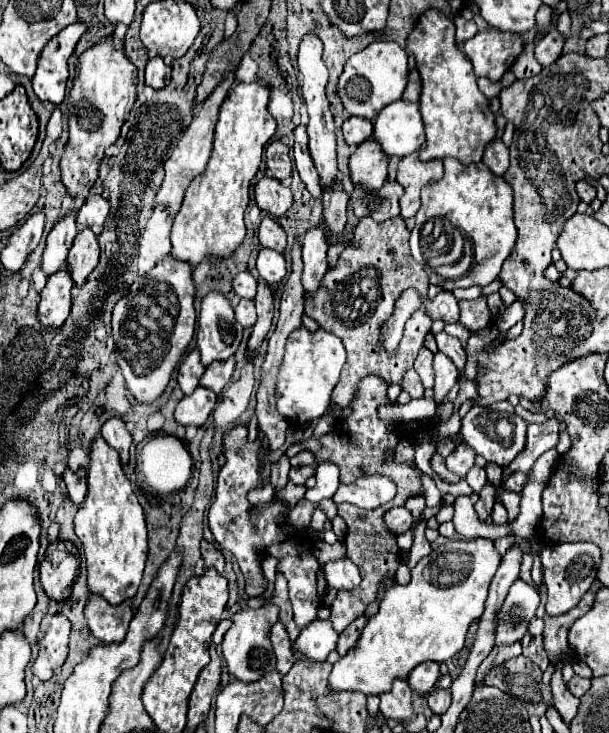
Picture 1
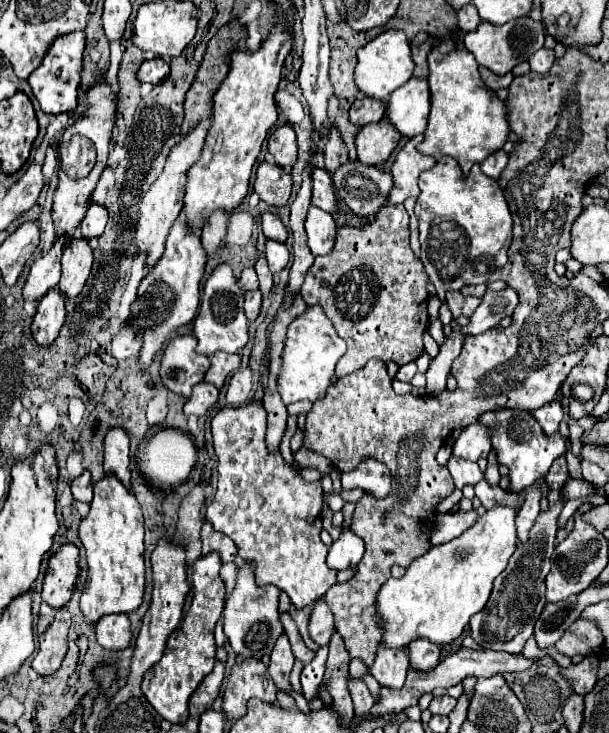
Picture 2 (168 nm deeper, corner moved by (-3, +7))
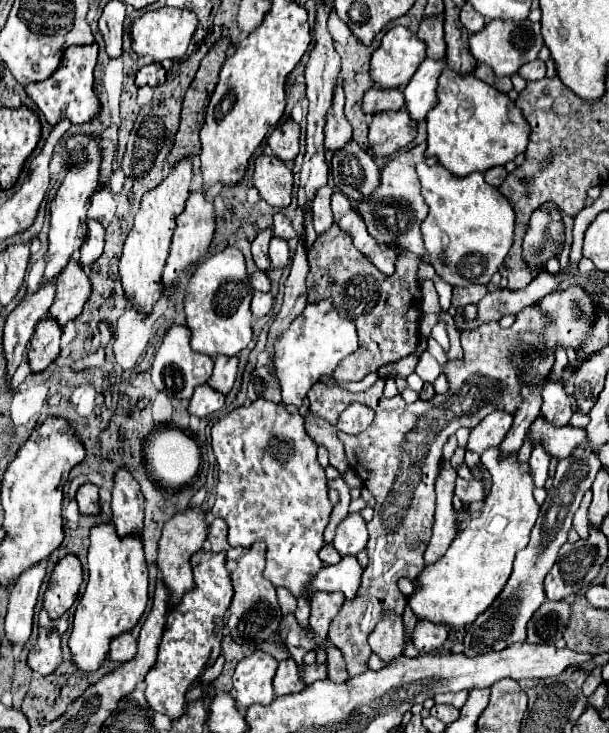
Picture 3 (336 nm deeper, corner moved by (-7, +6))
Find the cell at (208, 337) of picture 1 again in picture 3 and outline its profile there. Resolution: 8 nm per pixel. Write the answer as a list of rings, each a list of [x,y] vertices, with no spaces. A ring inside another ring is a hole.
[[[226,247],[224,251],[200,261],[192,271],[184,297],[186,325],[192,331],[192,349],[210,357],[238,355],[252,341],[252,295],[254,289],[248,281],[240,249]]]

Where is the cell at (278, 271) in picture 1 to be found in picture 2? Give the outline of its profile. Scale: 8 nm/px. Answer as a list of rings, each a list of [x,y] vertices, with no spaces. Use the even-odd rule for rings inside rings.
[[[266,240],[266,260],[274,274],[280,272],[288,264],[288,256],[290,256],[290,252],[284,244],[280,244],[276,240]]]

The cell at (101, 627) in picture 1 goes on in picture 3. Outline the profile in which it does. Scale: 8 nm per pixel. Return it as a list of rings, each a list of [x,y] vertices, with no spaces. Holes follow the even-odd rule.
[[[126,633],[126,635],[120,635],[120,637],[112,639],[108,657],[116,663],[126,663],[136,655],[136,651],[138,651],[136,649],[136,639],[130,633]]]

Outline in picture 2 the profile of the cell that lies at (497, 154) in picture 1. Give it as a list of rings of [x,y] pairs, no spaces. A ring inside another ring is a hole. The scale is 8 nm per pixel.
[[[496,150],[494,154],[490,154],[490,156],[482,162],[482,172],[484,172],[486,176],[490,176],[490,178],[498,178],[500,172],[504,170],[506,162],[508,162],[508,154],[506,154],[504,150]]]

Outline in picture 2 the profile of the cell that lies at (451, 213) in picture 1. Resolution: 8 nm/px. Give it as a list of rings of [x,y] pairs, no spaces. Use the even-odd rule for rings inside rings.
[[[442,156],[432,170],[420,174],[418,184],[422,190],[416,200],[416,218],[420,222],[420,244],[422,244],[420,260],[438,296],[444,298],[448,290],[460,290],[462,286],[488,282],[488,278],[508,262],[506,252],[512,242],[512,214],[506,206],[504,192],[500,190],[498,182],[494,178],[488,178],[480,170],[480,164],[474,164],[468,176],[464,176],[454,158]]]

